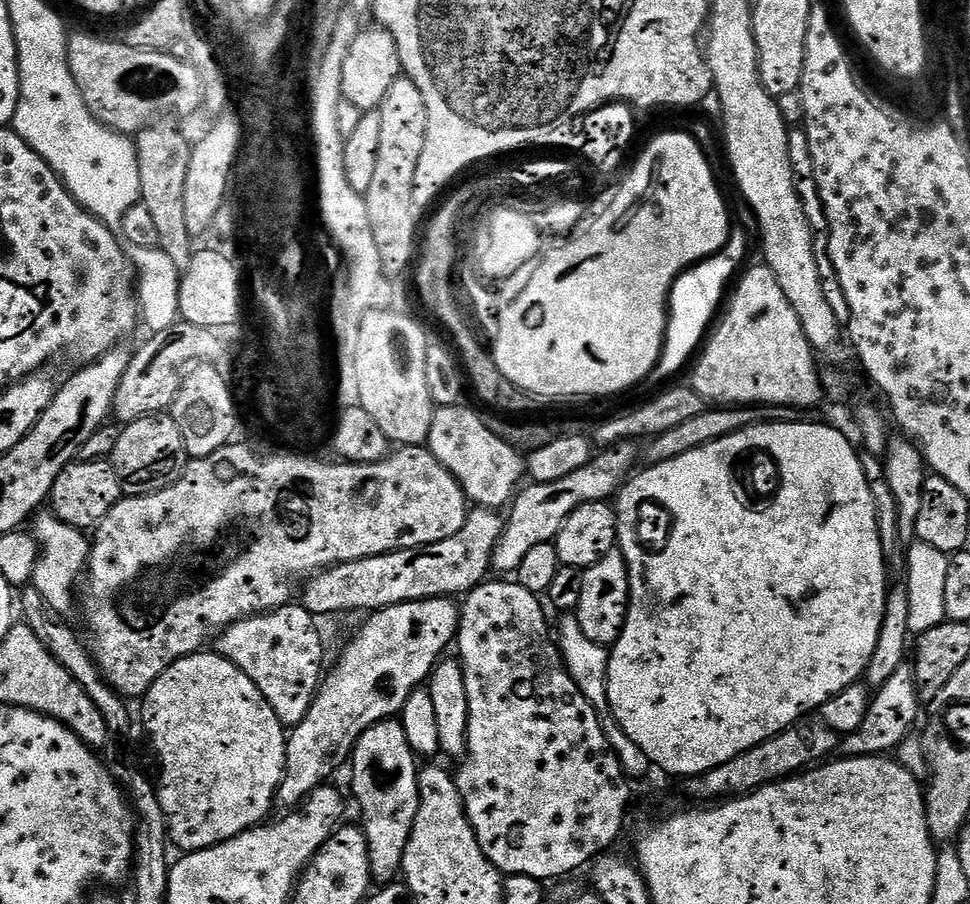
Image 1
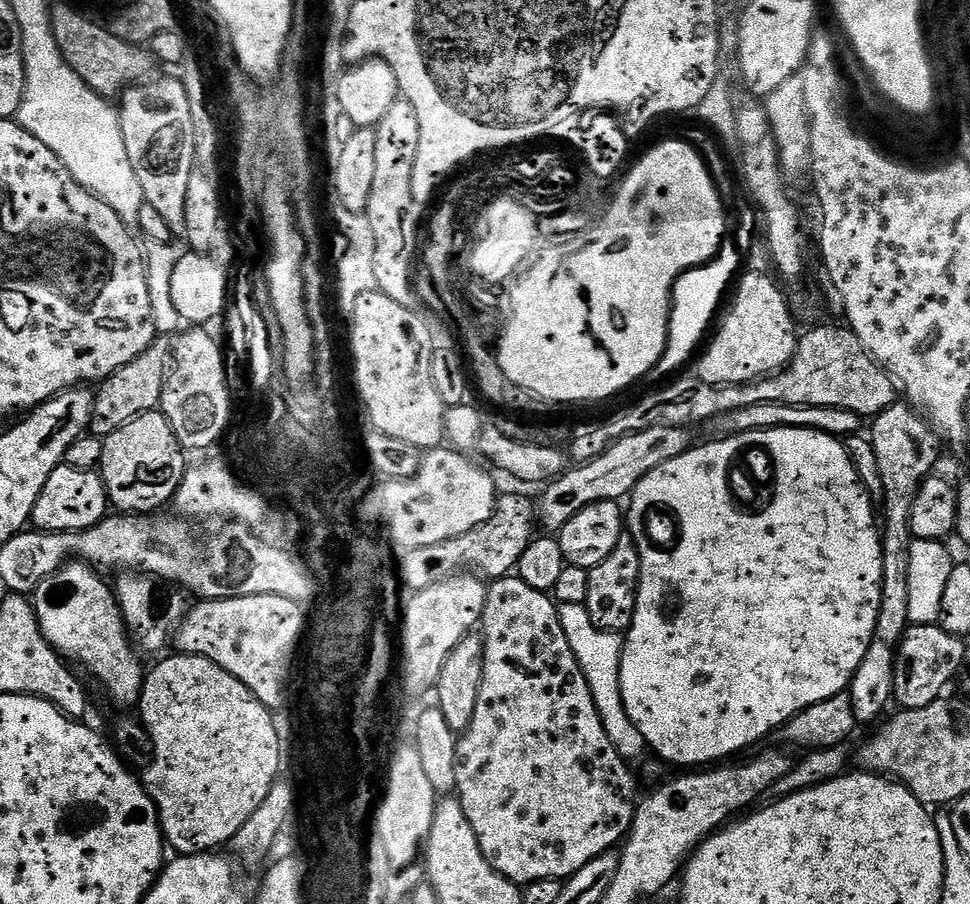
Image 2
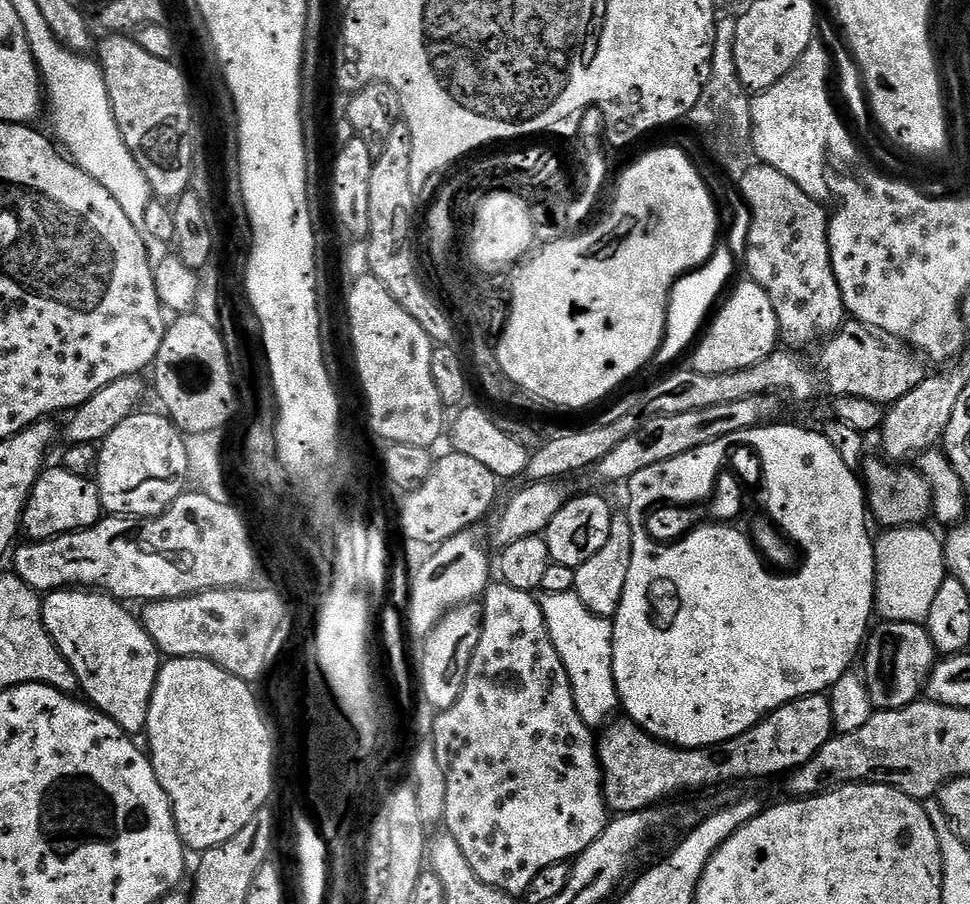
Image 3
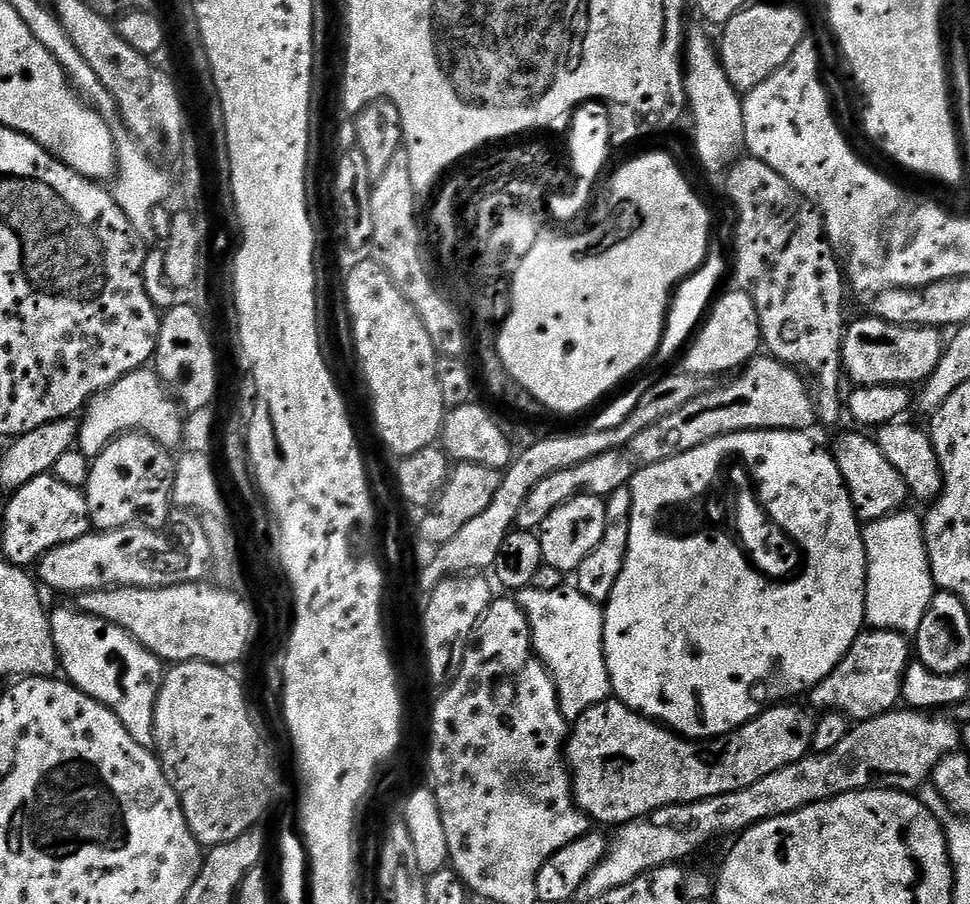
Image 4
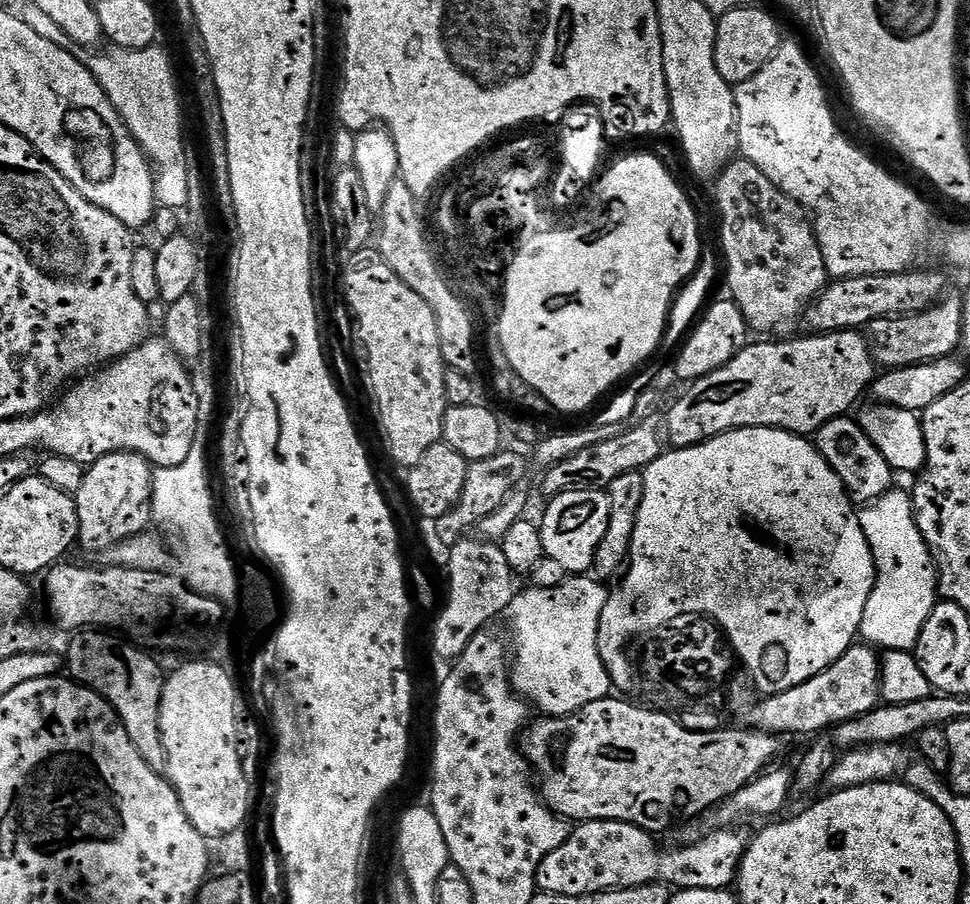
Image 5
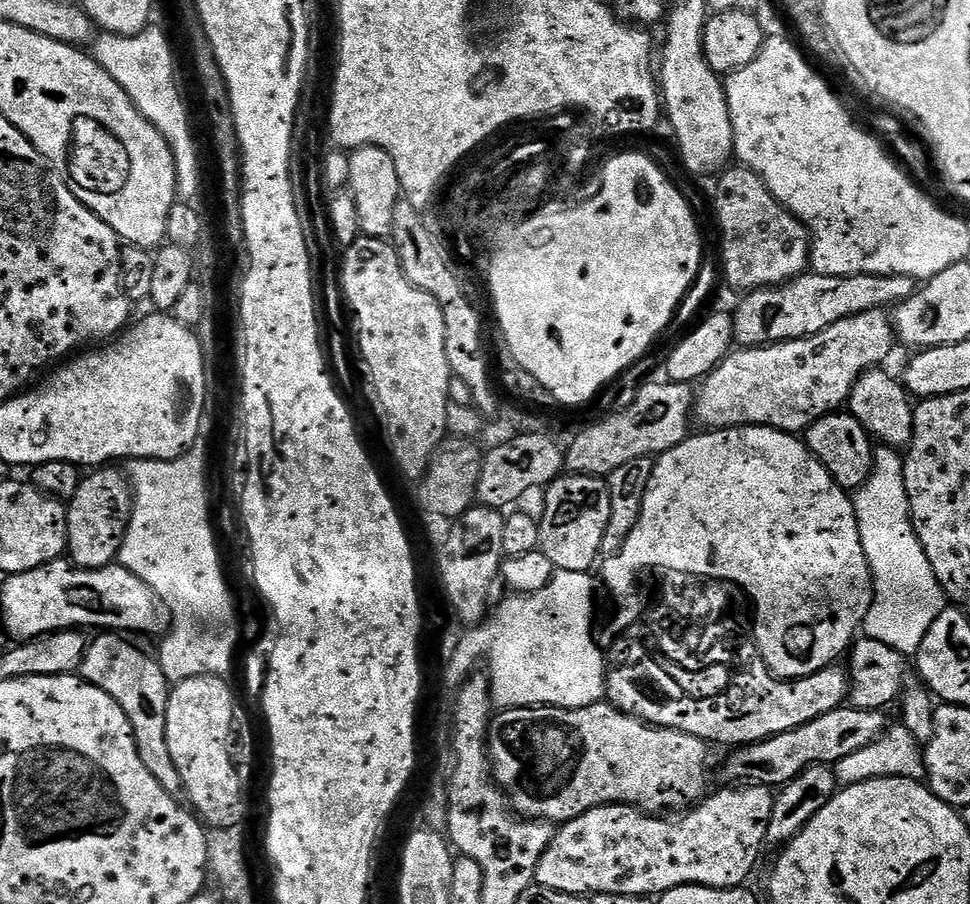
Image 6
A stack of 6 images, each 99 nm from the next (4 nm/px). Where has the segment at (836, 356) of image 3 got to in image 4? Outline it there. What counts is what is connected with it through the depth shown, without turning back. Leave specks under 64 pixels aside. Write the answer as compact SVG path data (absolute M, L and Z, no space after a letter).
M865 315L865 320L856 320L844 329L841 346L843 371L853 381L853 385L878 386L879 384L899 384L901 386L923 385L934 374L941 354L946 349L945 337L939 328L914 328L877 320Z

